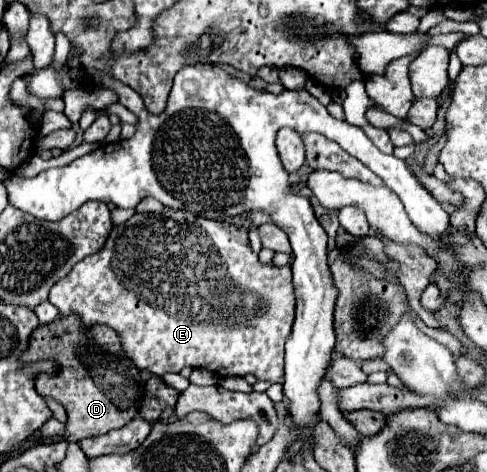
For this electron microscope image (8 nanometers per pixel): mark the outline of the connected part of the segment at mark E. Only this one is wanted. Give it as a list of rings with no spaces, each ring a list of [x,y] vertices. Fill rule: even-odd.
[[[163,209],[161,213],[135,213],[127,223],[115,225],[105,247],[91,255],[89,259],[79,261],[67,277],[53,285],[49,293],[49,301],[59,309],[59,317],[77,317],[81,321],[83,331],[89,331],[95,325],[107,325],[123,343],[123,353],[131,359],[139,369],[149,369],[155,375],[163,373],[179,373],[183,367],[201,367],[217,377],[231,377],[231,375],[255,375],[259,381],[279,381],[283,377],[283,345],[291,333],[291,325],[295,319],[295,295],[291,285],[291,267],[275,267],[275,265],[261,265],[257,255],[253,255],[247,239],[247,227],[235,227],[227,223],[219,223],[205,217],[195,217],[189,211],[175,211]]]

